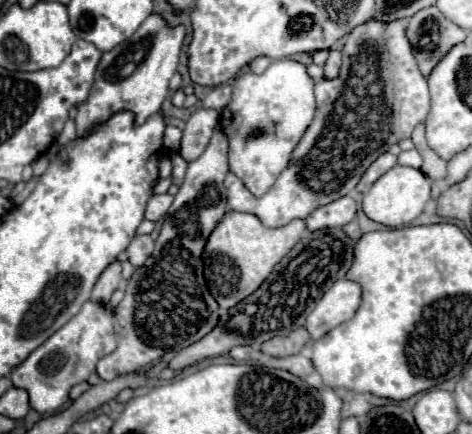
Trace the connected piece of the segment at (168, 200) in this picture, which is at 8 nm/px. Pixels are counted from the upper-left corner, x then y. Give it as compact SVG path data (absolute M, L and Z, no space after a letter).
M152 195L150 197L150 201L148 201L148 205L146 205L146 213L144 213L144 217L148 219L148 221L158 221L160 217L164 217L166 215L166 211L168 211L168 207L172 205L172 197L170 195Z

